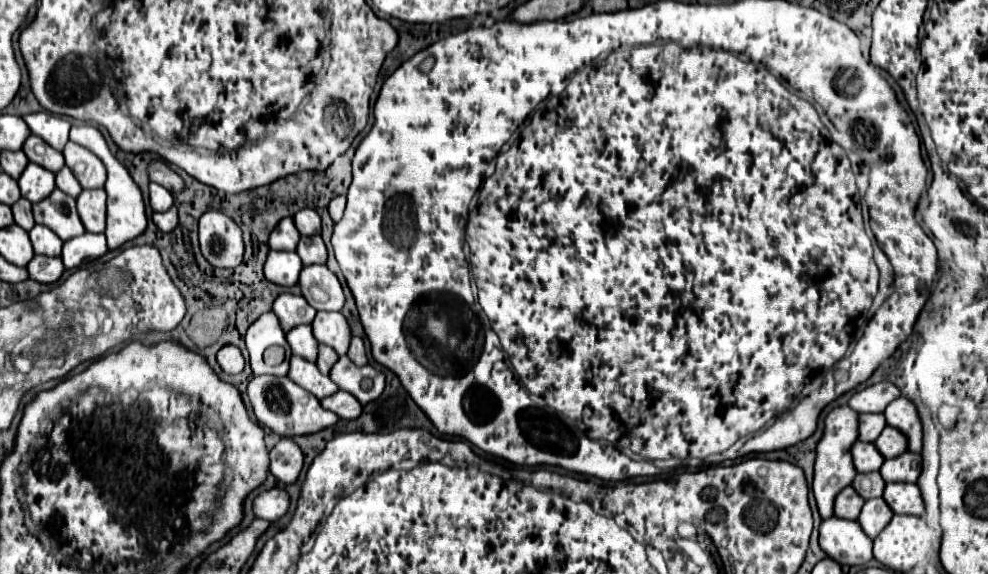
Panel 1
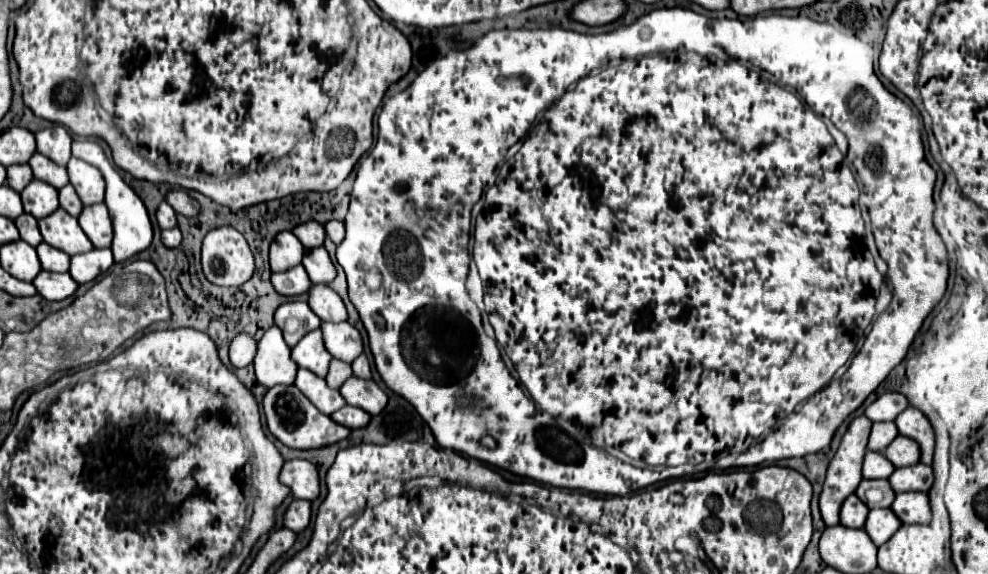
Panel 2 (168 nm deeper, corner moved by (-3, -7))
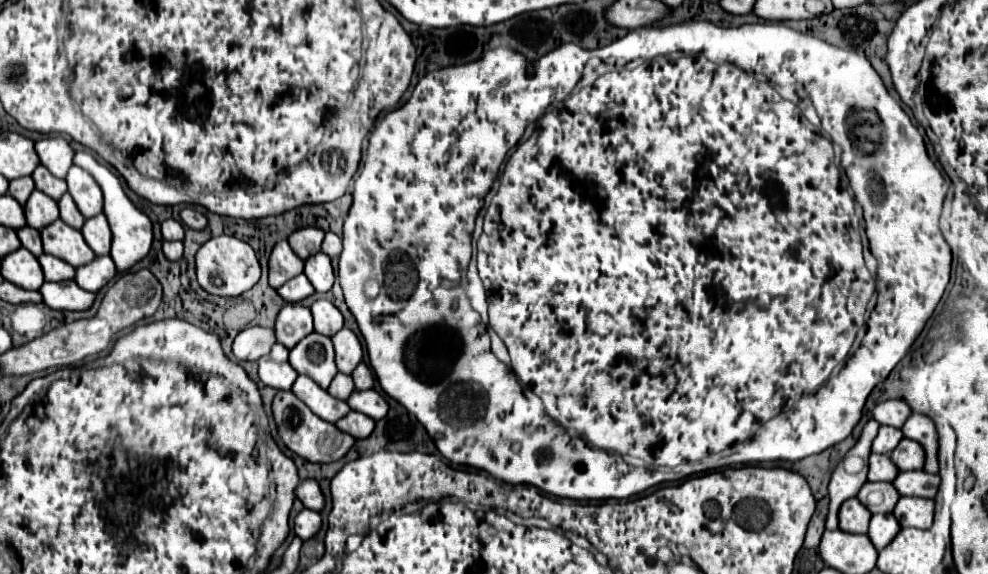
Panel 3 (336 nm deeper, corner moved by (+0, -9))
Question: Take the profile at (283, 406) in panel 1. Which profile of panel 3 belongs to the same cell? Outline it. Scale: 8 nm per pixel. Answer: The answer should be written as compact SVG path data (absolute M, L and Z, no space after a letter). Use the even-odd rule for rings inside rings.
M290 390L288 392L278 392L272 400L272 412L274 412L274 420L278 426L278 436L282 438L282 442L296 452L298 456L306 458L308 462L332 462L342 458L354 444L354 438L350 434L340 432L334 424L314 416L314 412L310 412L310 408L298 400Z

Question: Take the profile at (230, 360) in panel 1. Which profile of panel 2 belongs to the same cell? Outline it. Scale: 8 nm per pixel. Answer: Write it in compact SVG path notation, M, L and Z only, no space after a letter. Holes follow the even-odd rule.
M237 334L229 346L229 358L235 368L243 368L253 362L257 354L257 340L251 334Z

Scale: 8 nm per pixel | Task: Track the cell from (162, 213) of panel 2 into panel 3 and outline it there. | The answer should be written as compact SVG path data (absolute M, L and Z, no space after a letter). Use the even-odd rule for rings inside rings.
M168 218L168 220L162 222L162 236L164 236L164 240L182 240L184 238L184 228L178 220Z

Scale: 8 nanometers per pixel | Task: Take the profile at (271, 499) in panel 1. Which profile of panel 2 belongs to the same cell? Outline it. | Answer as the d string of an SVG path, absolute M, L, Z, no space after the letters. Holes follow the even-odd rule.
M293 500L283 516L283 524L293 532L303 532L311 520L311 502Z

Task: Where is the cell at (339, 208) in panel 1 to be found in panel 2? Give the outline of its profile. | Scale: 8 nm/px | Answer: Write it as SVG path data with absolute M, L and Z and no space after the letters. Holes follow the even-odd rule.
M331 220L325 224L325 230L327 230L327 236L335 242L335 244L341 244L343 238L345 238L345 224L339 222L339 220Z

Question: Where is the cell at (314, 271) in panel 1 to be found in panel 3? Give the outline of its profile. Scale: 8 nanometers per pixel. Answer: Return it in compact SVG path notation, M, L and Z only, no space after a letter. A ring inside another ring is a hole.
M316 300L310 310L314 316L316 332L320 332L324 336L334 336L344 324L340 310L330 300Z

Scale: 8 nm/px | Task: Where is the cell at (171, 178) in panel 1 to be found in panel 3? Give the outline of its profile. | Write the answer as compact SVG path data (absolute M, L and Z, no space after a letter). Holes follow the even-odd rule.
M182 208L180 218L182 218L182 222L184 222L186 226L190 226L190 228L194 228L194 230L202 230L202 228L206 226L206 222L208 222L204 214L198 214L198 212L192 210L192 208Z

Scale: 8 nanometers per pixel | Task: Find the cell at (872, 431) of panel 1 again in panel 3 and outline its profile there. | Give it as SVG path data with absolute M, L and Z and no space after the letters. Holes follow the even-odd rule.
M880 426L878 436L874 438L874 444L872 444L872 452L876 452L876 454L890 454L898 446L898 442L902 438L904 438L904 434L902 434L900 428Z

